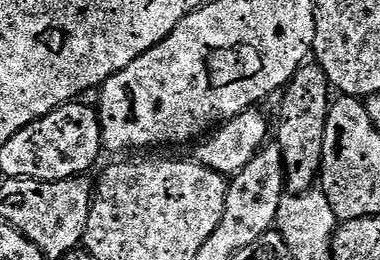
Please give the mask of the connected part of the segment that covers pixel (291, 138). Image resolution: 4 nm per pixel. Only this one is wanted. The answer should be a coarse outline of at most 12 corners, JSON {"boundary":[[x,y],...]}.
{"boundary":[[318,64],[285,87],[279,114],[283,181],[316,185],[333,87]]}

